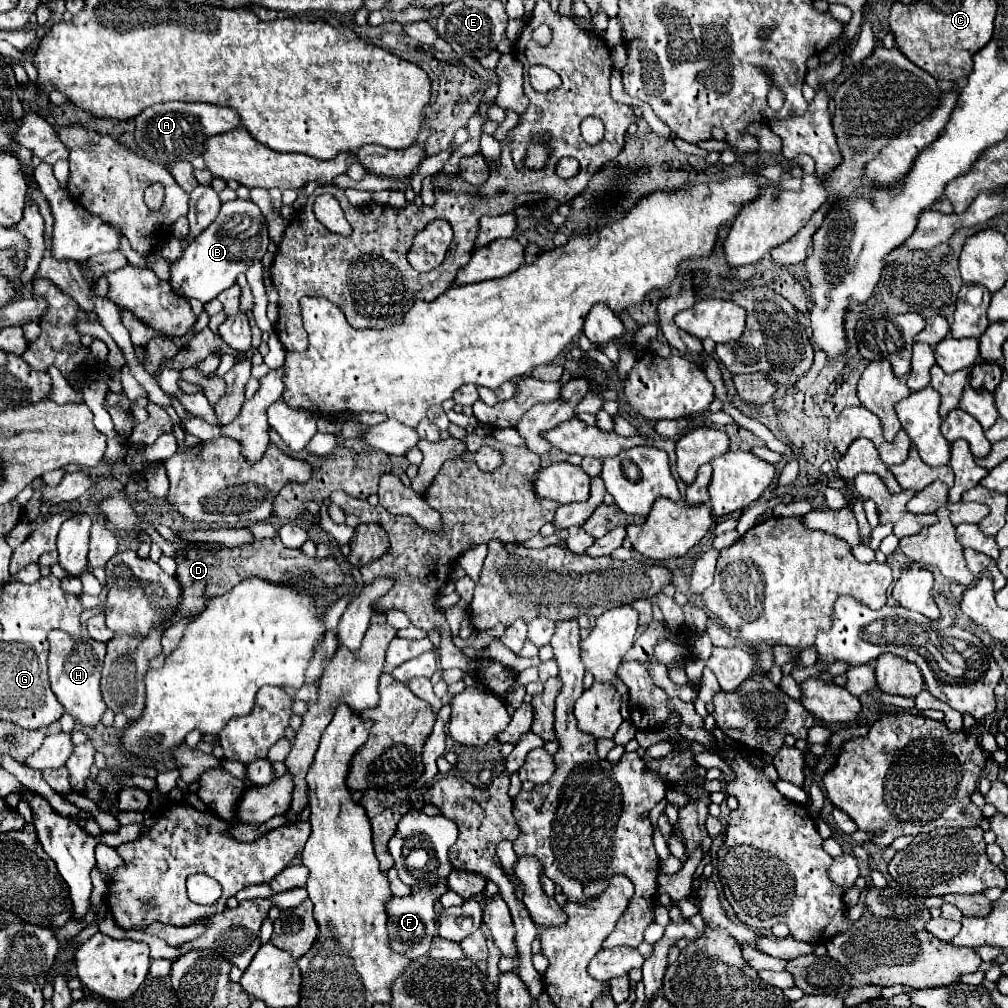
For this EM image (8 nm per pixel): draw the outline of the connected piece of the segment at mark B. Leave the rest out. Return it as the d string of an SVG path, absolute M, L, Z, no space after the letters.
M232 200L222 204L218 218L196 236L184 250L182 258L170 266L170 284L184 298L198 298L200 302L214 300L222 290L230 288L238 274L246 272L248 266L260 262L268 250L270 238L266 218L252 200Z

